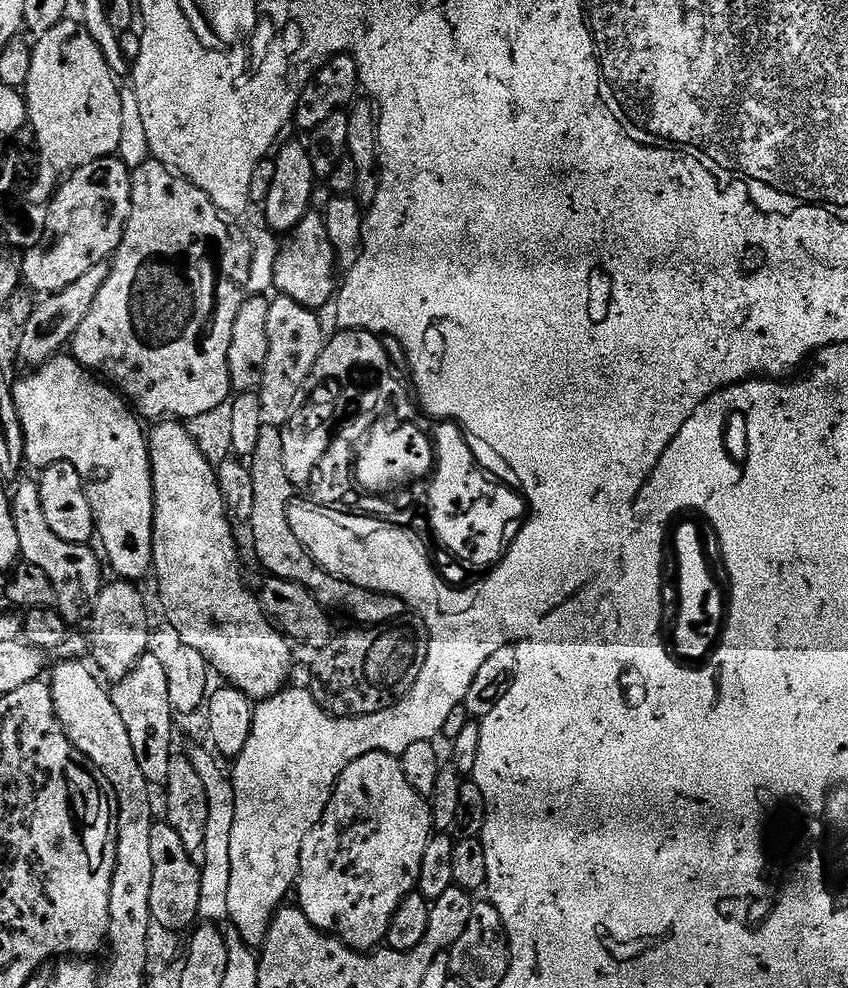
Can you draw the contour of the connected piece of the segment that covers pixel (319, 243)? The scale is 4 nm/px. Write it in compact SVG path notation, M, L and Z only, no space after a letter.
M316 210L304 215L302 222L283 237L274 262L274 278L272 288L280 291L281 297L293 304L300 304L305 310L324 308L333 303L338 291L338 261L336 251L330 242L330 234L326 234L323 215Z

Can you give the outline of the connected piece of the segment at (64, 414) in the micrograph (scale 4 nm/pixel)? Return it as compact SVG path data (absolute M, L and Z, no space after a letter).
M57 354L54 357L52 357L51 360L45 361L44 364L42 364L40 367L37 367L35 371L33 371L31 374L33 376L28 376L25 378L25 380L20 380L12 384L12 392L13 392L13 400L16 403L17 408L17 414L18 418L21 420L21 428L24 431L24 459L27 461L28 464L37 464L37 469L43 470L45 468L50 467L52 464L56 464L59 462L59 460L65 460L68 464L73 464L73 466L78 470L78 474L82 477L84 477L85 481L87 481L86 487L88 490L88 497L90 498L90 502L92 503L92 513L94 514L94 522L96 523L96 530L95 535L98 537L100 536L100 544L99 547L102 549L104 547L103 555L106 557L108 555L108 560L110 563L112 563L112 568L117 577L123 578L128 581L133 582L140 582L145 579L149 575L150 569L152 568L152 519L154 518L154 494L152 493L152 459L148 456L148 436L146 435L146 428L144 432L145 425L141 423L141 421L138 419L137 413L133 411L133 409L130 407L129 401L125 399L123 395L115 387L109 386L103 379L97 378L93 373L89 372L87 368L83 368L71 355L68 354Z

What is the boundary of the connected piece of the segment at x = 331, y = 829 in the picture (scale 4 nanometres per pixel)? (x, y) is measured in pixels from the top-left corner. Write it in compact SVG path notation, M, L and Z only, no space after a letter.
M371 752L362 758L358 758L341 774L332 790L332 797L328 799L328 805L324 807L324 816L317 824L315 830L304 839L302 854L300 855L300 875L298 877L298 892L300 888L300 901L298 907L300 911L306 914L306 918L315 928L321 932L329 933L348 945L349 948L357 950L372 950L377 947L376 944L385 939L388 935L388 923L392 916L398 910L398 906L409 896L417 887L416 879L420 876L420 871L424 868L424 855L428 852L428 843L434 836L432 825L432 812L429 808L429 801L418 795L406 782L406 774L402 774L402 766L399 759L392 756L389 752Z

